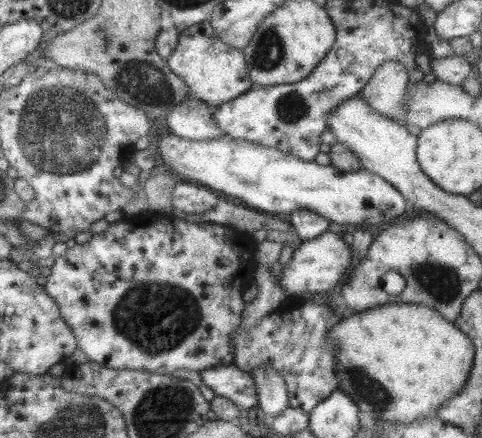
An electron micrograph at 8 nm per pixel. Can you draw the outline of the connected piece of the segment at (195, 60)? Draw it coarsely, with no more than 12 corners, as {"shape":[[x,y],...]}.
{"shape":[[208,21],[179,32],[167,67],[211,107],[253,87],[242,50]]}

